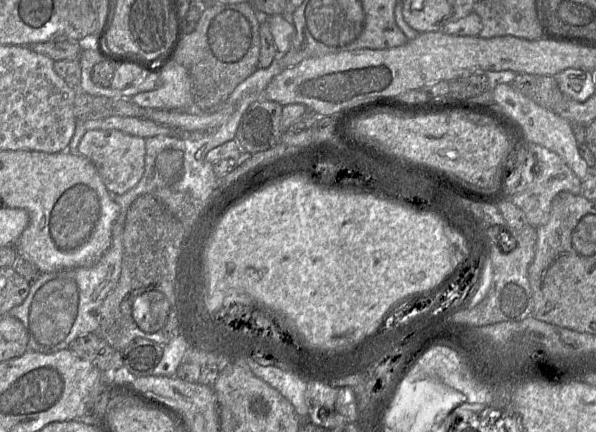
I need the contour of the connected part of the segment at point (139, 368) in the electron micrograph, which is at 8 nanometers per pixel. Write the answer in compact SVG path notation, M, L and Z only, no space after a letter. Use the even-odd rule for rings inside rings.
M136 338L121 351L124 367L135 376L151 375L160 361L163 346L146 338Z

